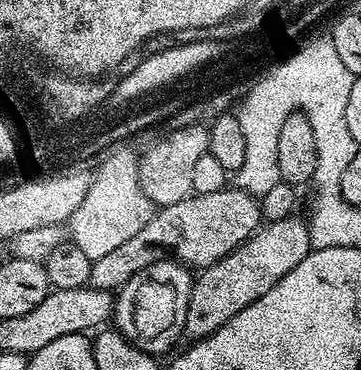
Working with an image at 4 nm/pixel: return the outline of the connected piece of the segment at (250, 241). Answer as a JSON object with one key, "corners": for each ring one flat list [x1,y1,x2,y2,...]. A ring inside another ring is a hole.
{"corners":[[292,216,266,223,233,252,198,271,197,277,191,283,184,335,191,340,207,338,217,332,217,328,229,324,229,320,233,320,237,312,261,300,261,296,265,296,265,292,269,292,273,284,293,272,293,268,297,268,297,264,301,264,301,260,305,260,312,249,307,223,302,217,299,219,299,216]]}

